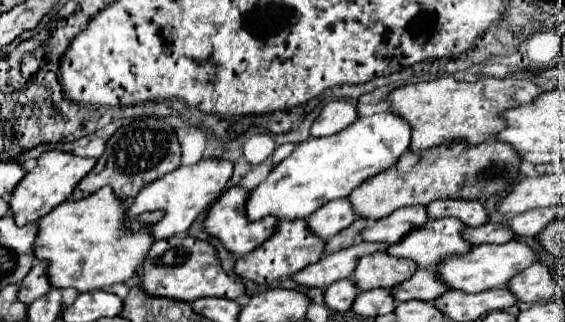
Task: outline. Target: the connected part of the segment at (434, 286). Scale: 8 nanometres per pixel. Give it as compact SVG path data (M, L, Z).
M419 269L413 277L409 277L407 281L403 281L391 289L391 293L397 301L411 301L411 299L435 301L445 291L449 291L449 287L445 287L445 283L441 283L441 279L437 279L437 271L433 271L433 269Z

